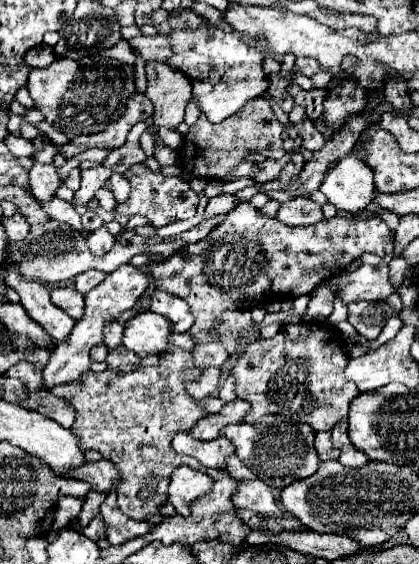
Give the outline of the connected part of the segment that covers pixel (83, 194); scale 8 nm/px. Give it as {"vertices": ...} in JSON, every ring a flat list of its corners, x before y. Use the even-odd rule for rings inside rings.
{"vertices":[[95,165,91,169,83,169,81,171,81,187,75,193,75,199,71,203,73,205,75,203,89,203,89,199,95,195,95,191,101,189,103,183,111,177,111,173,113,171,109,167,103,167,103,165]]}

